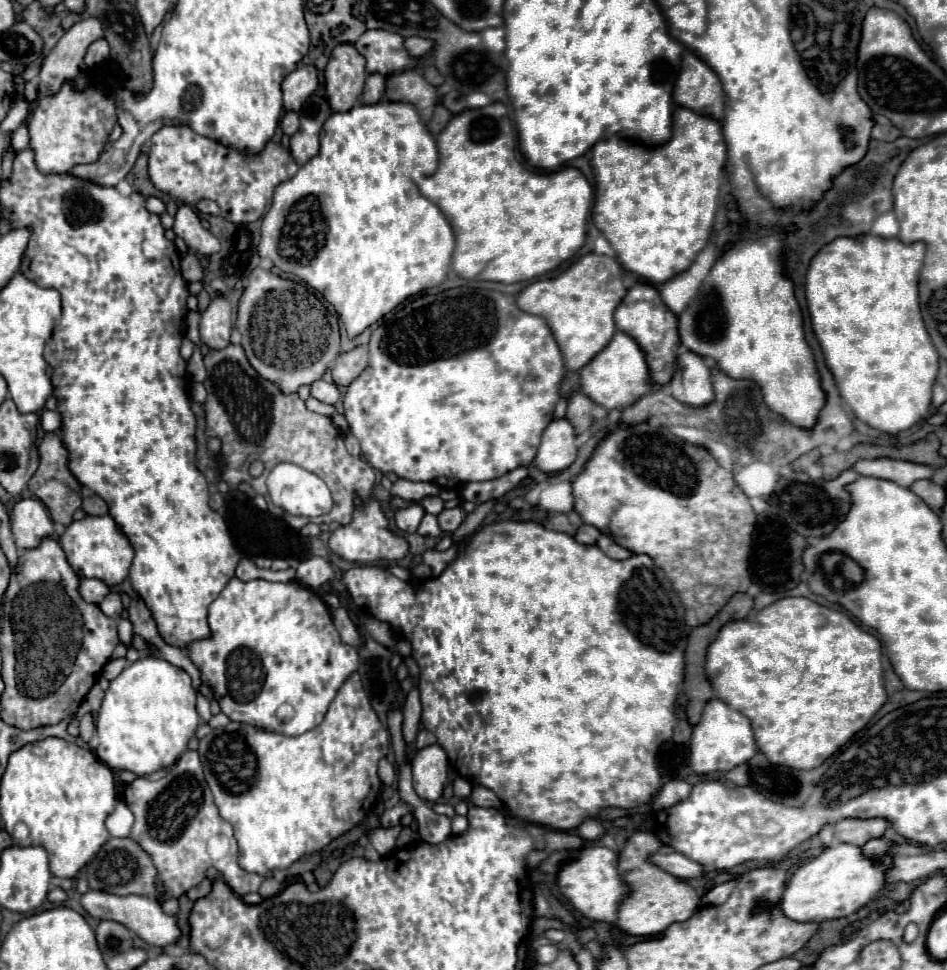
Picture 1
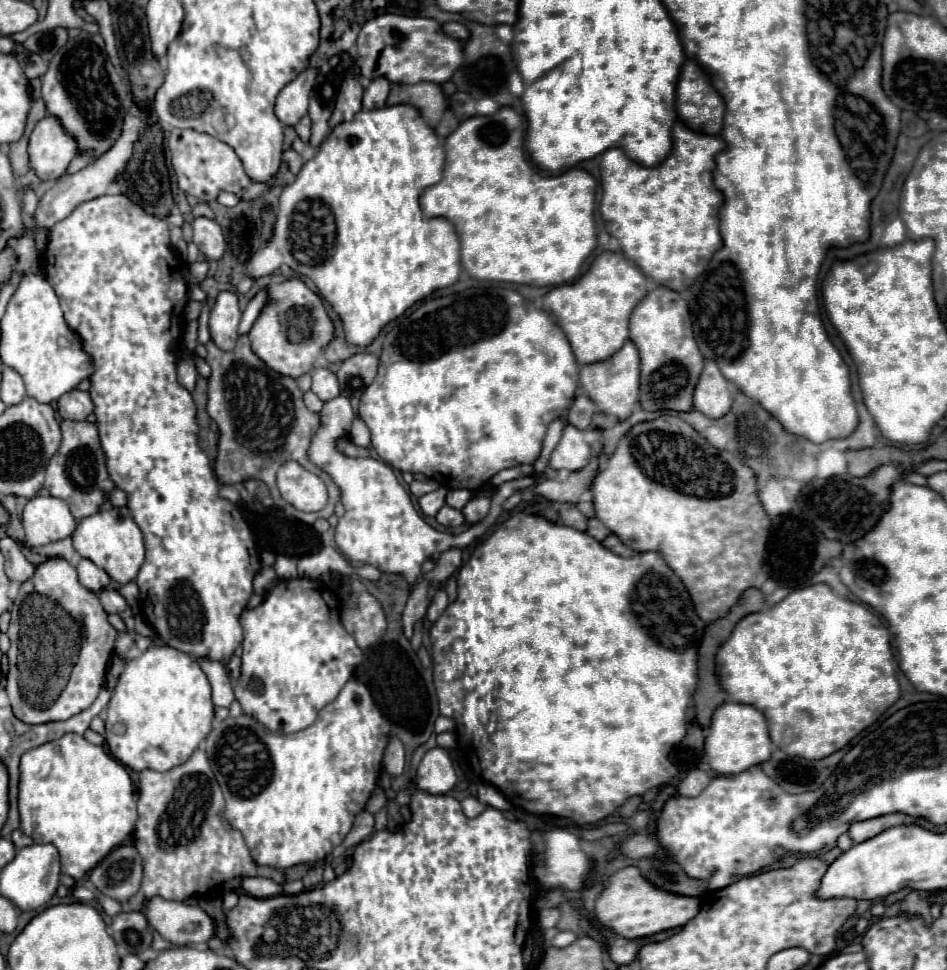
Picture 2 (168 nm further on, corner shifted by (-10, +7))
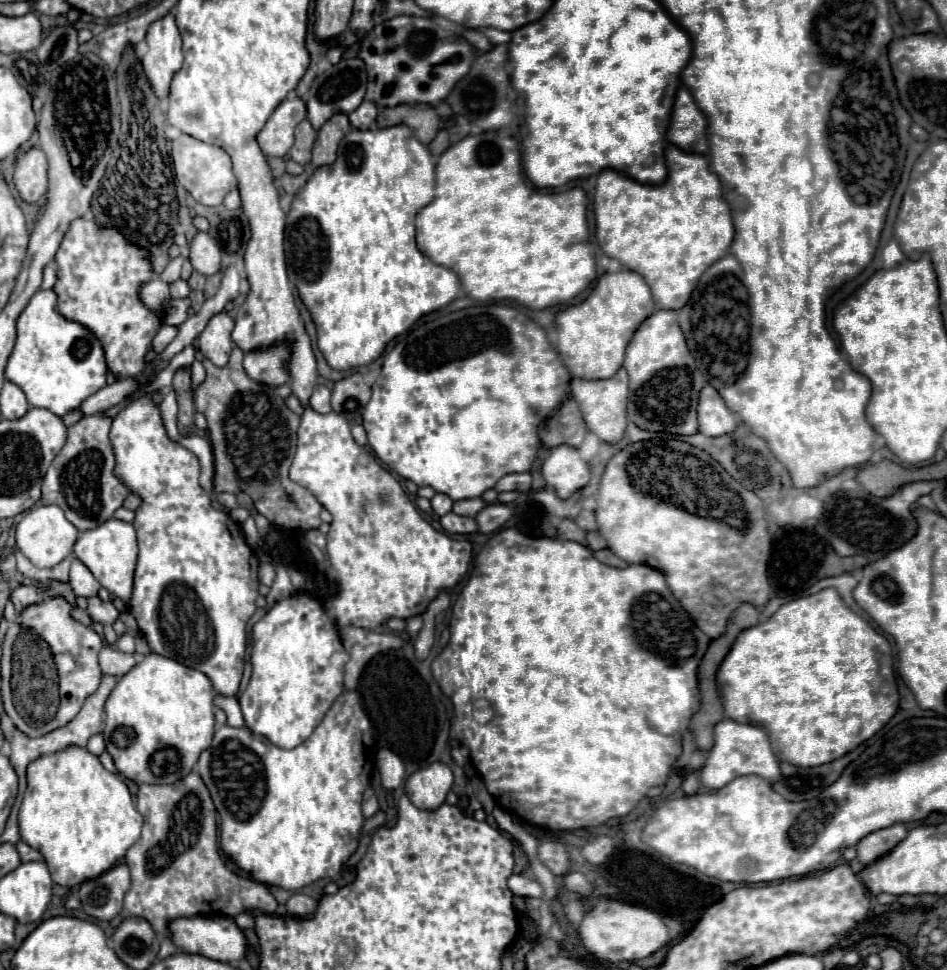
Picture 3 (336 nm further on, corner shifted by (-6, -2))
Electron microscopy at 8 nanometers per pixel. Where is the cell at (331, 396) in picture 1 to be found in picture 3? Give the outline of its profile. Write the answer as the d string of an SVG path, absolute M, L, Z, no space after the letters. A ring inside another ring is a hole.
M317 386L315 392L313 392L313 396L311 396L311 408L317 410L319 414L331 412L329 398L331 398L331 390L327 386Z

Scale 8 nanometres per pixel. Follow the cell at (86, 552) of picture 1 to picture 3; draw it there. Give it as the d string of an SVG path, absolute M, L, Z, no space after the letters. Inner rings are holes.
M111 518L105 524L81 532L75 542L75 556L91 570L91 574L99 580L99 584L109 590L113 596L129 602L133 592L133 572L137 564L137 536L133 524Z

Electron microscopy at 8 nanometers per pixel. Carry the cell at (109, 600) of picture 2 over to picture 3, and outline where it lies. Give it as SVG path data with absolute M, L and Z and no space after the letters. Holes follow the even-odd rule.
M99 596L87 598L87 610L85 610L93 622L101 624L113 624L119 618L117 608L111 602L103 602Z

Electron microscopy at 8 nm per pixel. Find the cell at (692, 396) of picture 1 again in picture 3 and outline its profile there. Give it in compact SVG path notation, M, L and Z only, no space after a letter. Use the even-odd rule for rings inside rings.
M709 384L701 390L699 396L699 432L705 436L723 436L731 434L737 428L737 416L729 412L723 398Z

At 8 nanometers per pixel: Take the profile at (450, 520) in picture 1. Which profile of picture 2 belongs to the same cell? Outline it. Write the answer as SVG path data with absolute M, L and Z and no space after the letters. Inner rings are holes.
M475 497L475 499L471 499L471 503L467 503L467 507L461 509L465 521L467 521L467 523L477 523L477 521L481 521L481 519L487 515L489 505L491 505L489 497Z

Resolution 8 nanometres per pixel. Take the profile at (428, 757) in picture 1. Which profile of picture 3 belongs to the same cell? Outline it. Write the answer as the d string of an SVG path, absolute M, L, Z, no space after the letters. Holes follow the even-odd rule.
M431 764L413 772L405 782L405 794L409 800L423 810L435 810L445 802L447 792L451 790L453 774L445 764Z

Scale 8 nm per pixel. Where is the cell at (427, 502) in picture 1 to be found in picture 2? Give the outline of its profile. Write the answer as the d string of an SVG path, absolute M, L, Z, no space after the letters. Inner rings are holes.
M449 489L445 503L453 509L461 509L471 497L473 497L473 491L469 491L469 489Z

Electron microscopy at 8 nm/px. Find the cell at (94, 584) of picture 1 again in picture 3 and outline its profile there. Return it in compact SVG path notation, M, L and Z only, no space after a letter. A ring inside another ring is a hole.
M73 560L71 564L71 572L69 572L69 584L73 588L75 596L97 596L97 586L99 582L95 580L95 576L91 574L91 570L81 562L81 560Z

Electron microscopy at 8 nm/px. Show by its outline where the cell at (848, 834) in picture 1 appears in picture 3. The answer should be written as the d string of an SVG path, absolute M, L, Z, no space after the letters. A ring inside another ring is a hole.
M895 824L891 828L883 828L883 830L877 830L877 832L869 834L869 836L865 836L857 844L859 862L863 866L873 864L877 858L891 852L891 848L895 848L905 836L907 836L907 828L903 824Z

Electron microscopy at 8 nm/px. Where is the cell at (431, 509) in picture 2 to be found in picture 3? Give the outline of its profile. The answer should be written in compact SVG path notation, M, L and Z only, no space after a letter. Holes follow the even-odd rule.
M435 494L435 496L431 498L431 506L433 506L433 510L435 510L439 516L445 516L447 512L451 512L453 500L451 500L447 494Z

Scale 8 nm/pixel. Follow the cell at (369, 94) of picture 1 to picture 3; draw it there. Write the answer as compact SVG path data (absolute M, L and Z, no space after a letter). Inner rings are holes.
M363 102L355 112L349 114L349 124L353 128L373 128L375 126L375 118L377 118L377 106L371 104L371 102Z

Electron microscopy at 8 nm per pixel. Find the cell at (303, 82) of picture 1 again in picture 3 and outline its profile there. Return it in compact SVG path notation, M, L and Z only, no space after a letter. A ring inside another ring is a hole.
M285 98L257 134L261 152L265 156L287 156L293 146L293 130L301 120L305 120L305 104L301 98Z

